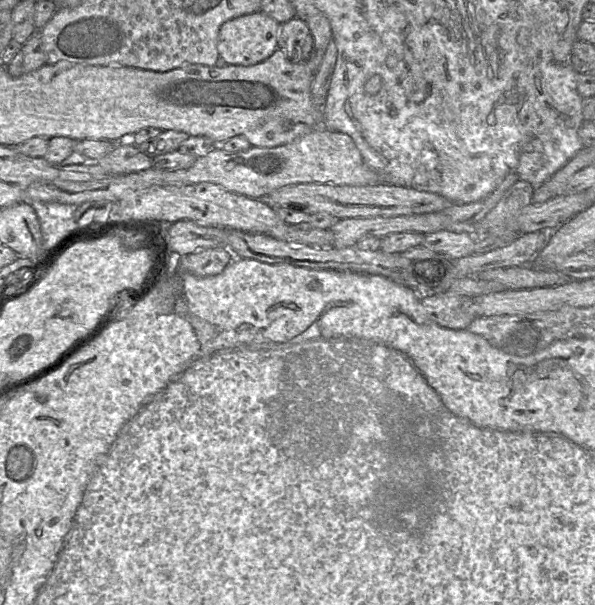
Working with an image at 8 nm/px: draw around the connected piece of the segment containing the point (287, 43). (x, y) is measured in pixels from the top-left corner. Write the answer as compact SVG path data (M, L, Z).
M294 17L281 24L278 48L292 63L307 61L313 49L313 38L306 22Z

